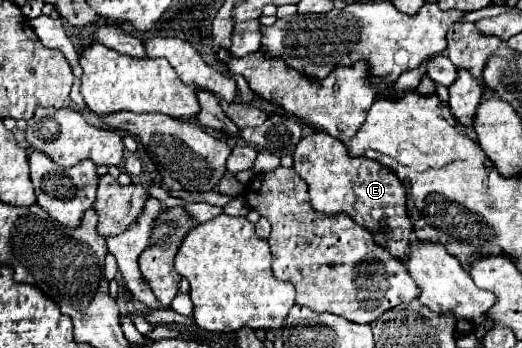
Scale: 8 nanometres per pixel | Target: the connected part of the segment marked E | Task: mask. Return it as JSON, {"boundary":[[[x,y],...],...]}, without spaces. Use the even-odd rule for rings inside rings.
{"boundary":[[[316,131],[304,137],[294,149],[294,171],[308,183],[314,211],[326,215],[346,213],[358,225],[374,233],[376,245],[382,245],[392,257],[406,259],[414,225],[406,213],[406,189],[394,171],[372,159],[350,157],[348,149],[336,137]]]}

